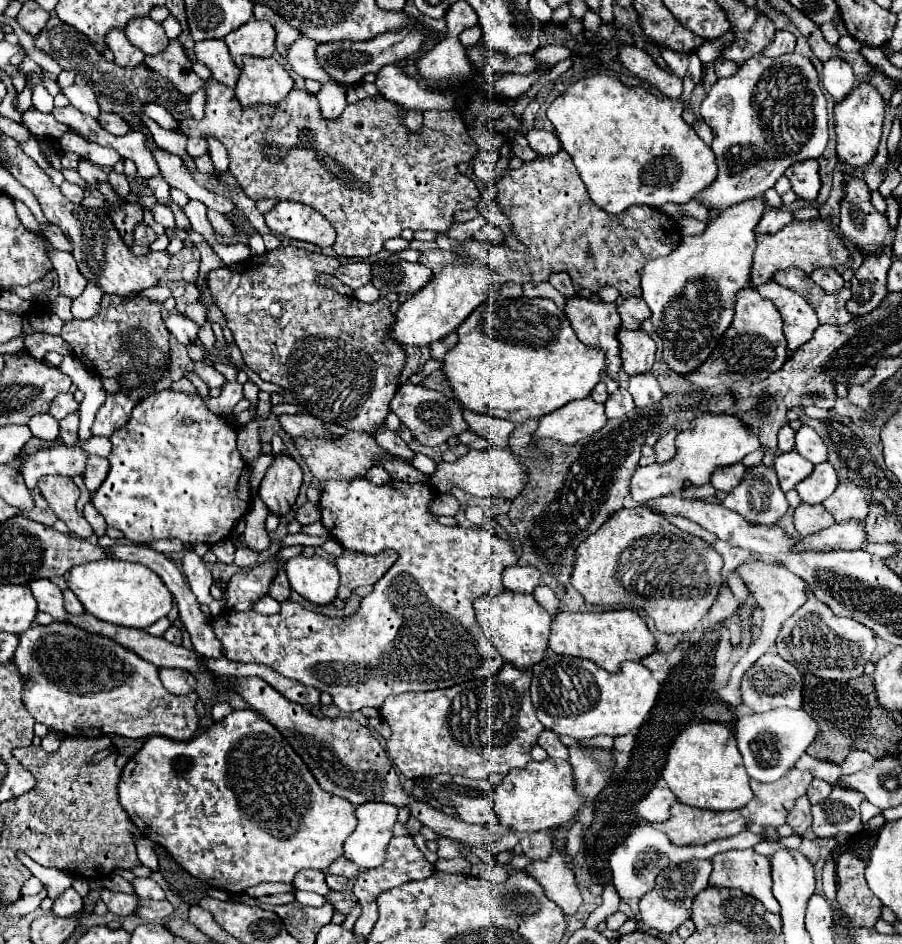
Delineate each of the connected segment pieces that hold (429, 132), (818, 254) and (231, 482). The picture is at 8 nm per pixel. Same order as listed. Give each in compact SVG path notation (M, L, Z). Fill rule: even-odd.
M211 81L205 85L205 91L207 91L207 105L205 105L205 117L203 121L195 121L195 119L185 119L179 123L179 129L187 135L187 137L205 137L205 133L215 133L215 137L225 145L227 153L229 153L229 171L233 173L233 177L237 179L237 183L241 185L241 189L247 193L249 199L253 201L259 201L259 199L275 199L275 201L281 201L281 199L289 199L289 201L299 201L299 203L305 203L309 207L313 207L315 211L319 211L325 219L331 221L331 225L337 229L337 241L333 245L333 249L337 251L337 255L343 255L343 257L357 257L357 259L365 259L369 255L375 255L383 249L385 241L391 239L391 237L399 237L403 229L411 229L411 231L421 231L421 229L431 229L431 231L437 231L437 233L445 233L449 229L449 225L453 223L453 213L459 211L459 209L473 209L477 207L479 203L479 189L475 185L475 181L469 181L467 175L459 173L457 165L463 163L463 161L471 161L473 155L477 153L477 145L475 141L471 139L471 135L467 133L467 127L465 123L461 121L461 115L455 111L455 109L449 109L449 111L429 111L425 113L425 121L421 125L419 131L409 131L403 121L401 121L401 109L399 105L387 101L385 97L381 95L375 95L375 97L369 97L369 99L363 99L355 105L347 105L345 111L341 113L341 117L333 119L333 121L327 121L325 117L321 117L321 109L317 105L317 99L315 95L307 93L307 91L299 91L299 89L293 89L289 91L289 97L285 97L285 101L281 101L281 105L271 105L269 109L265 109L265 105L255 105L255 107L241 107L233 95L233 89L217 83L217 81ZM447 167L455 167L455 181L453 181L453 175L447 175L445 169Z
M811 219L811 221L791 221L777 233L755 233L757 249L753 255L753 267L751 267L751 285L761 285L773 277L775 271L797 267L805 271L807 275L817 267L839 267L843 265L851 249L845 247L839 239L839 235L831 229L829 221L823 219Z
M163 389L163 391L157 391L157 393L149 395L147 399L139 401L135 405L129 423L123 429L117 429L109 439L113 443L113 451L109 455L111 469L109 469L105 481L101 483L101 487L91 495L91 503L105 517L105 521L107 521L109 527L115 527L115 529L123 531L129 541L133 541L133 543L151 543L155 539L181 539L185 543L207 543L207 545L213 545L213 543L219 543L219 541L227 539L229 533L231 533L231 529L235 527L237 519L241 519L249 511L249 503L251 503L251 493L249 493L249 467L241 459L241 455L237 451L237 431L223 417L213 415L207 409L205 401L197 393L195 395L189 395L185 391ZM187 417L193 419L195 423L185 425L185 419Z

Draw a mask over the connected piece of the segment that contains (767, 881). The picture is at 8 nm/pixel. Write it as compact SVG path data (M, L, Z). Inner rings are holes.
M733 849L727 851L725 855L715 855L711 859L713 871L709 877L709 885L713 887L731 887L731 889L741 889L755 899L759 899L767 911L779 913L779 903L771 893L771 873L769 873L769 859L765 855L755 853L753 849Z

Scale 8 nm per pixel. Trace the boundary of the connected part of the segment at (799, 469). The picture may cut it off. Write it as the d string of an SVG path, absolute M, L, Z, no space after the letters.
M797 451L779 453L773 467L779 475L779 485L785 493L791 491L799 481L803 481L813 471L813 463L807 461L805 457L801 457Z

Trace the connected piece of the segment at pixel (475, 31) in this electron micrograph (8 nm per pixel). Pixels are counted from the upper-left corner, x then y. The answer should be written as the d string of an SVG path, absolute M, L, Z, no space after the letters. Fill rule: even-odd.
M475 25L475 27L471 27L471 29L465 29L465 33L459 35L459 41L461 41L465 47L477 45L477 43L481 41L481 27Z

